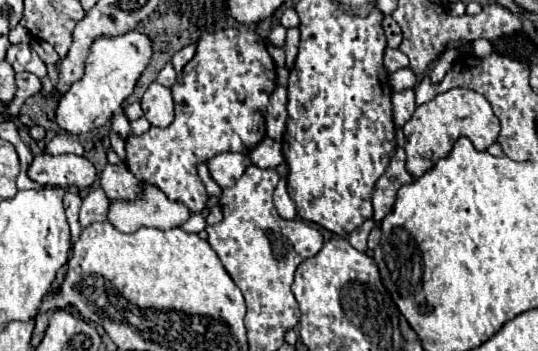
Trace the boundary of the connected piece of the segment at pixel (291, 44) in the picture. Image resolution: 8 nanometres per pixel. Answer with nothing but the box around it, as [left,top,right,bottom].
[285,29,299,69]

